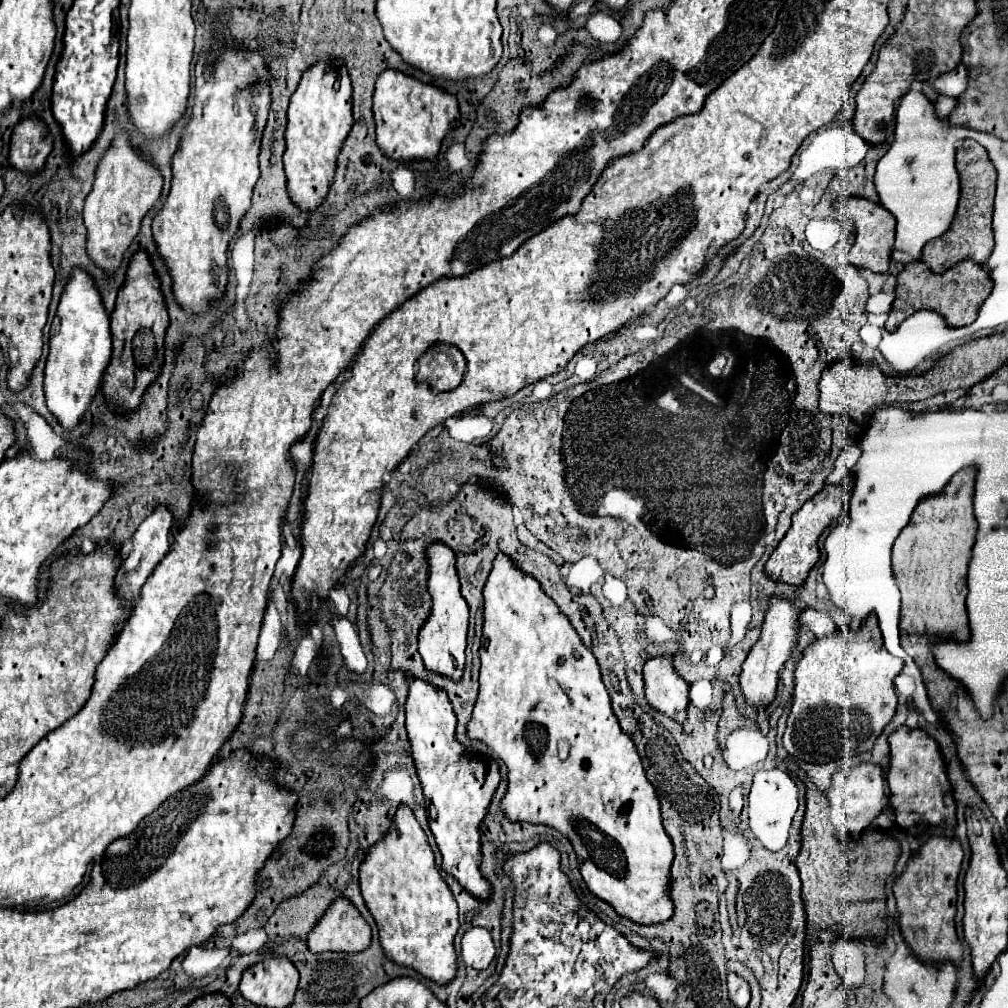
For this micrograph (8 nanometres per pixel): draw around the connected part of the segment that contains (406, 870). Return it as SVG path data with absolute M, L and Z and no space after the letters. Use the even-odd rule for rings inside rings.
M400 806L394 818L394 824L386 838L370 848L370 854L366 854L366 862L360 866L360 890L366 900L366 908L372 914L372 918L378 924L380 930L380 944L384 948L384 954L400 964L414 968L422 976L430 978L436 984L450 984L456 978L456 950L454 950L454 936L460 928L458 922L458 906L456 900L436 870L434 854L430 850L426 832L414 818L412 810L408 806Z

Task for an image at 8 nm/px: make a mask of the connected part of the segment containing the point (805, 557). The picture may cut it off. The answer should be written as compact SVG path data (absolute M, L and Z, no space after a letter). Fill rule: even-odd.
M832 486L826 490L820 490L812 500L808 500L794 516L792 516L792 526L786 532L786 536L780 540L778 548L772 552L770 560L766 562L764 570L766 574L776 580L784 582L790 586L802 586L808 578L808 572L812 566L818 562L818 536L834 518L838 518L844 510L844 488L842 486Z

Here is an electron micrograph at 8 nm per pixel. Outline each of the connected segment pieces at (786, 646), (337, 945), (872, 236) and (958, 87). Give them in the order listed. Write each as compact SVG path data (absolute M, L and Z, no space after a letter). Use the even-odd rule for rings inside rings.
M772 598L770 610L764 620L762 636L752 646L748 658L742 666L742 674L740 674L742 692L744 692L746 700L750 704L754 704L756 708L766 708L774 700L780 670L784 668L784 662L790 658L790 654L798 642L798 618L800 618L800 610L794 606L794 602L784 600L784 598Z
M338 898L330 910L320 918L318 926L308 936L308 950L320 952L346 952L356 954L370 946L370 926L360 912L346 900Z
M848 198L848 200L836 200L834 206L846 214L848 218L854 220L856 224L856 242L850 248L850 262L858 268L868 268L872 272L888 272L888 264L890 264L890 254L892 254L892 246L894 246L894 218L892 214L882 208L876 202L870 202L866 198Z
M958 64L954 70L938 76L938 78L932 82L932 86L934 86L934 90L936 90L938 94L958 98L958 96L966 90L966 68Z

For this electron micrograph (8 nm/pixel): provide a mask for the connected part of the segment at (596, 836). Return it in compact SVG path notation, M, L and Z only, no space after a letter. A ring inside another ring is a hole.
M498 554L498 558L494 560L494 568L490 572L490 578L484 586L484 638L486 638L486 646L484 650L480 650L480 660L482 660L482 668L480 668L480 692L478 692L478 700L474 704L474 712L472 712L472 720L468 722L468 738L470 740L480 740L484 744L488 744L494 754L504 760L504 764L508 766L508 782L510 788L504 796L502 808L506 812L506 816L514 822L532 822L532 824L546 824L552 826L556 830L560 830L564 836L568 836L572 840L572 846L578 854L580 862L580 872L584 876L584 882L588 884L590 892L596 894L600 900L608 902L620 916L626 916L638 924L650 926L650 924L660 924L666 922L674 916L674 904L670 898L670 868L672 868L672 860L674 860L674 846L670 836L666 834L664 826L662 826L662 814L660 814L660 800L656 794L656 788L650 784L650 780L644 774L640 756L636 752L636 746L632 742L632 738L620 728L620 722L612 710L610 704L610 694L602 682L602 674L600 674L600 666L598 660L594 658L594 654L584 646L582 638L578 636L578 632L572 628L572 624L568 622L568 618L558 610L558 606L554 604L552 598L548 598L544 594L544 590L540 588L540 582L530 578L528 574L522 574L522 570L518 570L512 562L508 562L508 558L504 554ZM560 740L568 740L570 742L570 756L566 762L562 762L558 758L558 742Z

